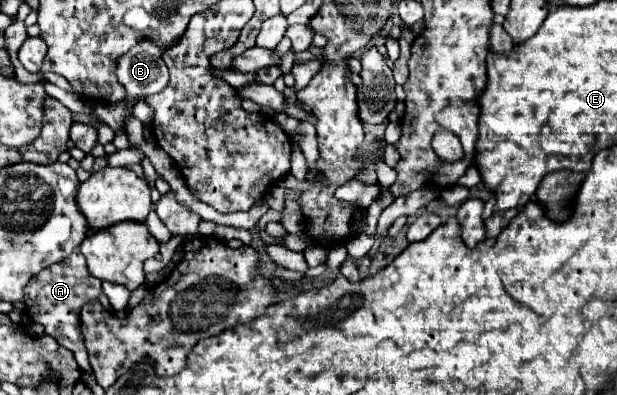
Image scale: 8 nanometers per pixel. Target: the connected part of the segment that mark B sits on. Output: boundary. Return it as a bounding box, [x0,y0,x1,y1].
[116,40,168,110]

